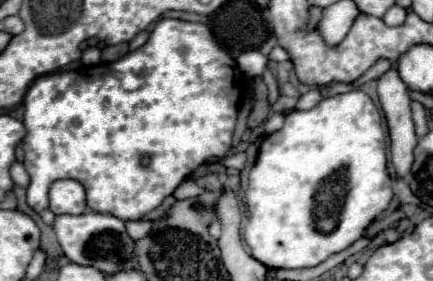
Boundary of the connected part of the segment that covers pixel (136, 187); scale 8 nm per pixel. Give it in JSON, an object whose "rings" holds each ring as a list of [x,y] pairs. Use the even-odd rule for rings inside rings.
{"rings":[[[164,18],[156,24],[156,28],[152,30],[148,42],[134,50],[128,52],[126,56],[122,56],[116,62],[104,64],[104,66],[86,66],[80,70],[68,70],[68,72],[58,72],[58,74],[48,74],[48,76],[40,76],[26,92],[24,98],[24,128],[26,128],[26,136],[24,136],[24,168],[30,176],[30,184],[26,188],[26,202],[28,206],[36,212],[42,214],[48,208],[48,188],[52,182],[62,180],[62,178],[70,178],[76,180],[84,186],[86,190],[86,202],[94,212],[106,212],[112,214],[120,220],[140,220],[142,216],[146,216],[148,212],[156,210],[162,200],[166,196],[170,196],[184,178],[188,178],[198,166],[206,164],[208,160],[216,158],[222,160],[226,158],[226,154],[230,152],[232,146],[232,134],[234,134],[234,126],[236,126],[236,116],[238,116],[238,104],[240,98],[244,94],[246,88],[246,78],[240,78],[240,72],[236,68],[234,58],[216,42],[216,38],[212,36],[212,30],[206,24],[200,22],[184,22],[184,20],[174,20],[174,18]]]}

